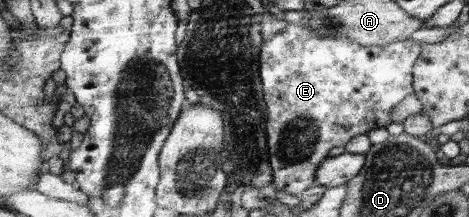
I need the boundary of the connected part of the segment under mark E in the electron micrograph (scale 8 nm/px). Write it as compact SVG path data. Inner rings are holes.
M288 23L273 38L264 40L261 81L269 118L266 122L267 141L276 190L298 196L317 183L319 165L326 160L331 148L391 124L394 109L414 93L413 70L423 45L409 38L384 46L363 46L350 38L319 36L311 27L293 23Z

